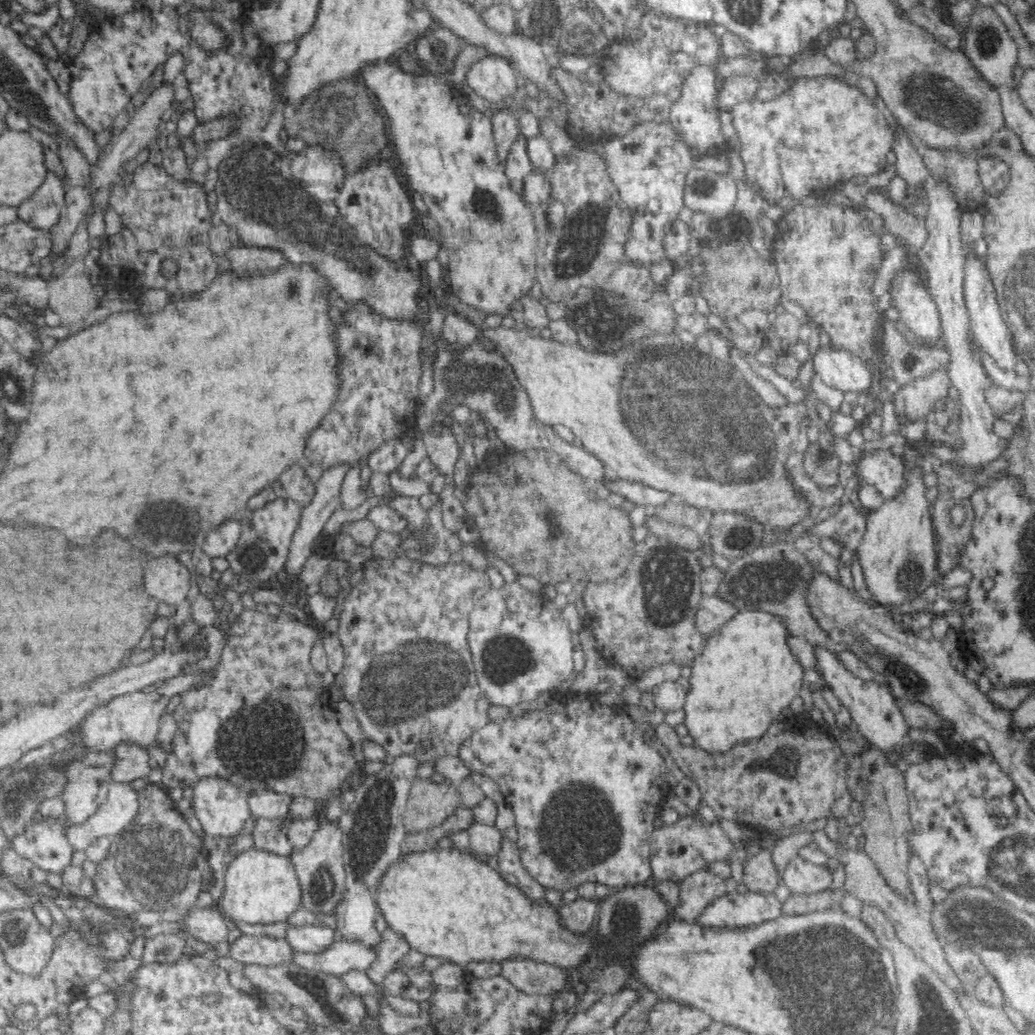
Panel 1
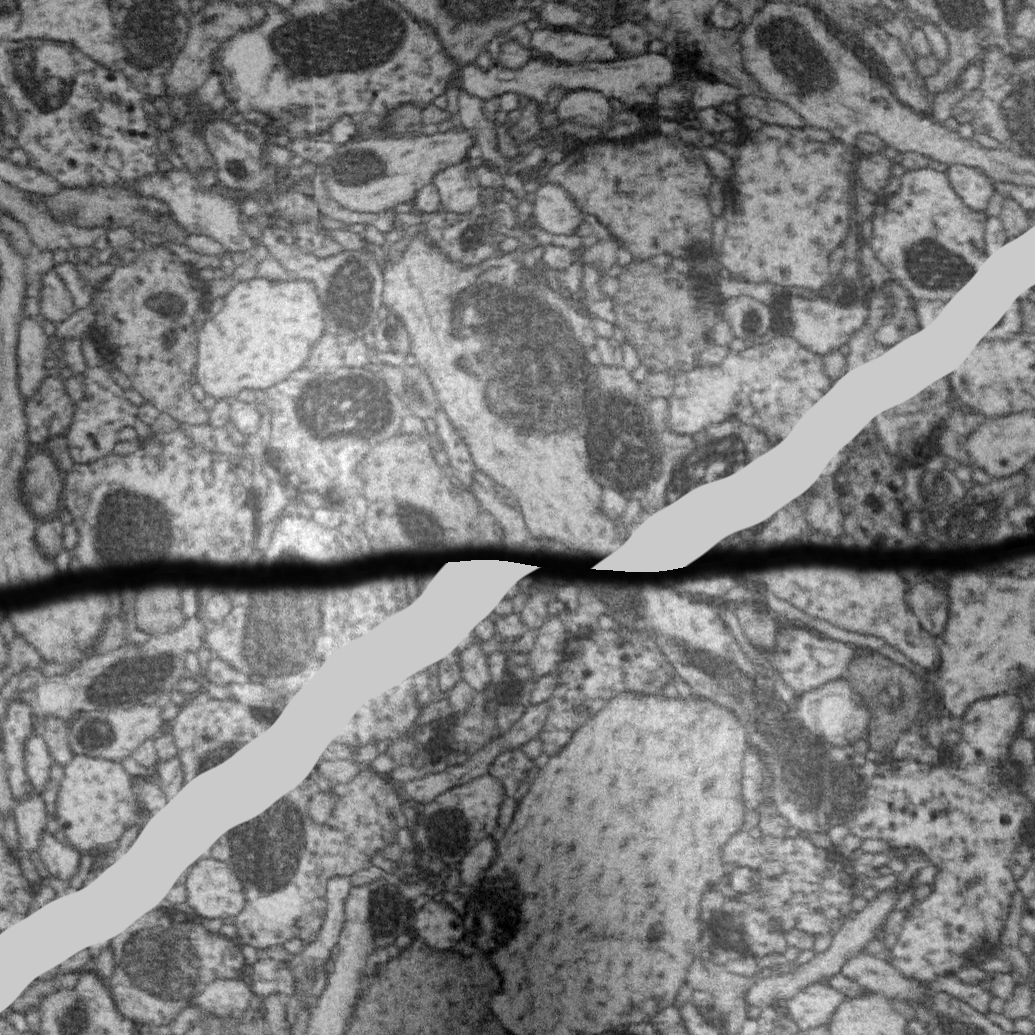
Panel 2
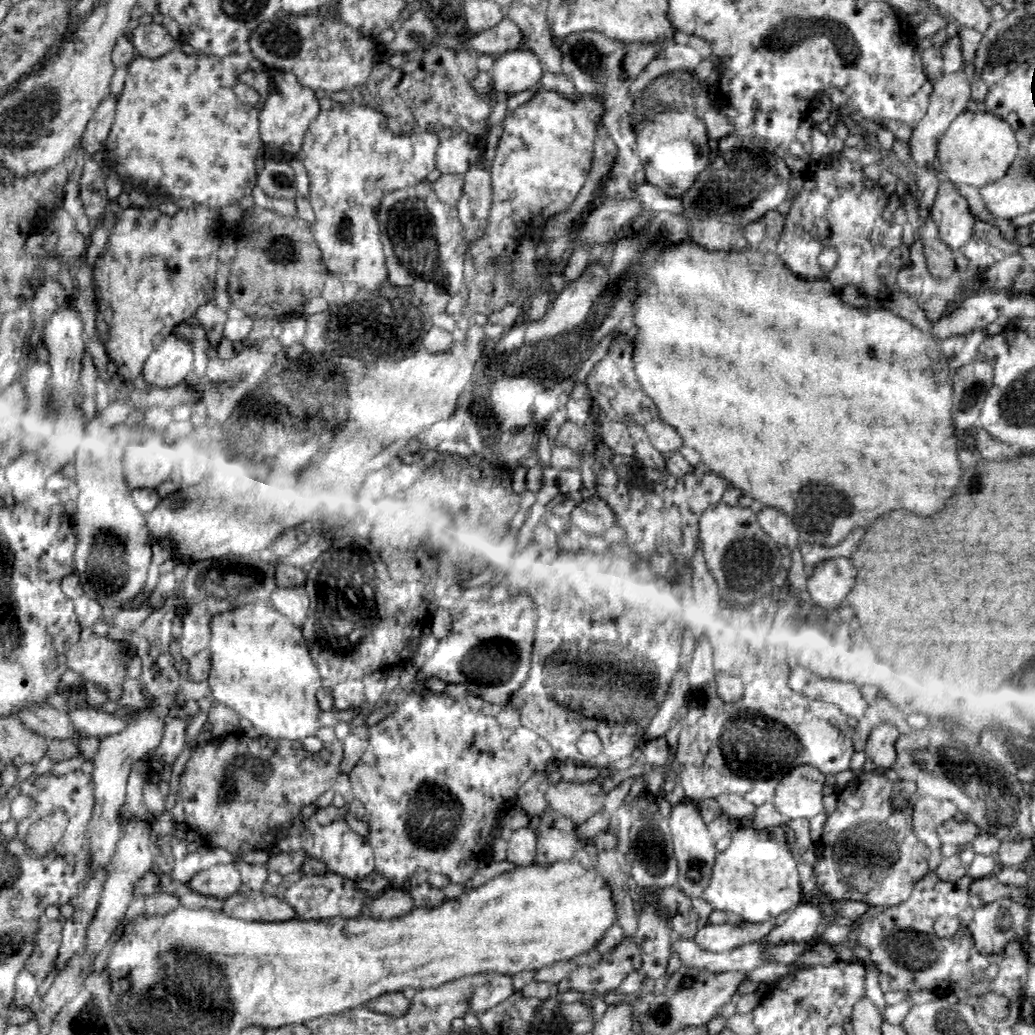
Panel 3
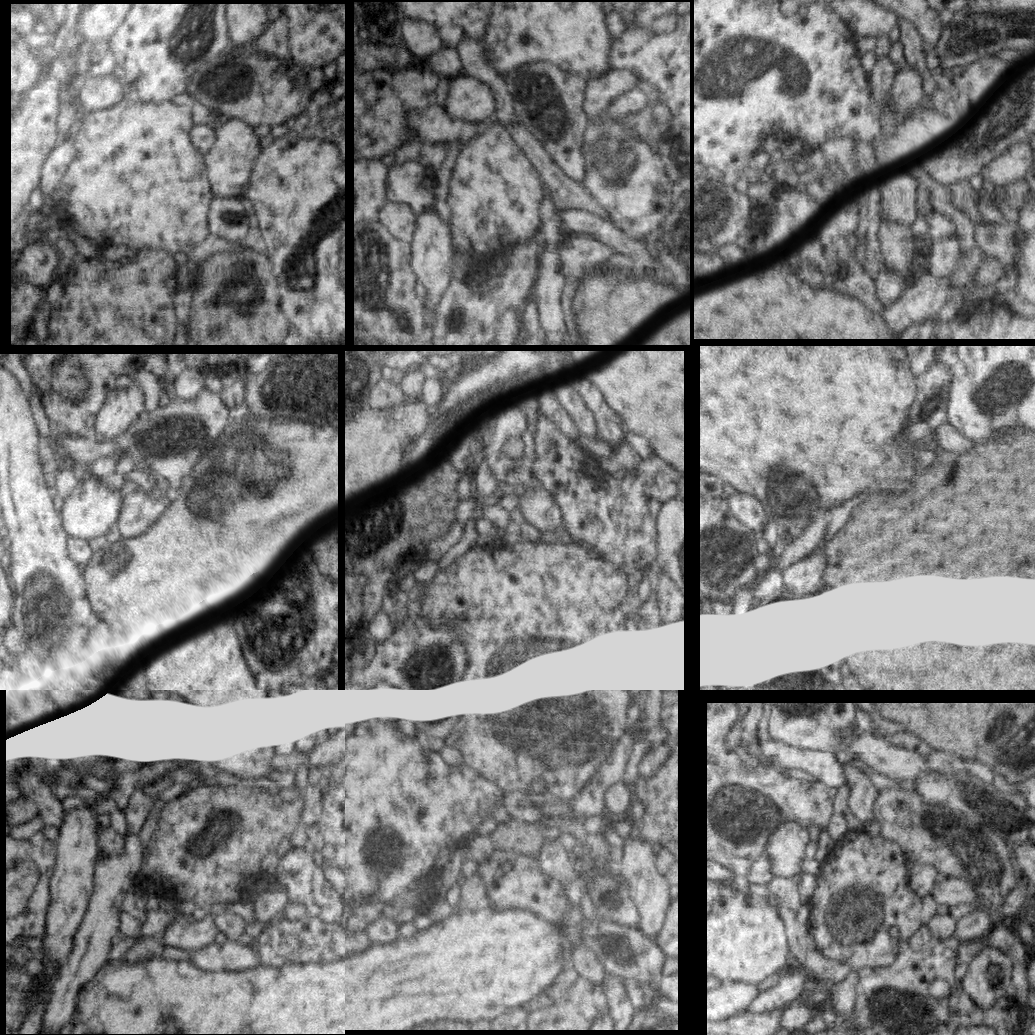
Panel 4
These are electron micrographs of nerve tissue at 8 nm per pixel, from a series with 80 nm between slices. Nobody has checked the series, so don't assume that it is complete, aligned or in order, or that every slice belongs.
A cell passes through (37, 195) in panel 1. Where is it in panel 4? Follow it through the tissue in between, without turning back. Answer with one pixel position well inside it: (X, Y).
(899, 193)

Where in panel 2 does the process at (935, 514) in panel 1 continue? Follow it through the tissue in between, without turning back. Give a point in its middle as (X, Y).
(403, 120)

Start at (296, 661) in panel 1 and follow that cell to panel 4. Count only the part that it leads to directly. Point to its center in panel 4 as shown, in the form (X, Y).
(738, 800)

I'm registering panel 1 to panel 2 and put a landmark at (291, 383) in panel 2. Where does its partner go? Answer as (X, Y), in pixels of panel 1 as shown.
(697, 644)

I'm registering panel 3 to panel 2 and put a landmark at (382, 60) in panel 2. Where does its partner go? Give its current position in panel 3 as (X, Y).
(1, 540)

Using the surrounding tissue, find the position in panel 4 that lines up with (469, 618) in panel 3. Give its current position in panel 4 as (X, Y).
(409, 618)

